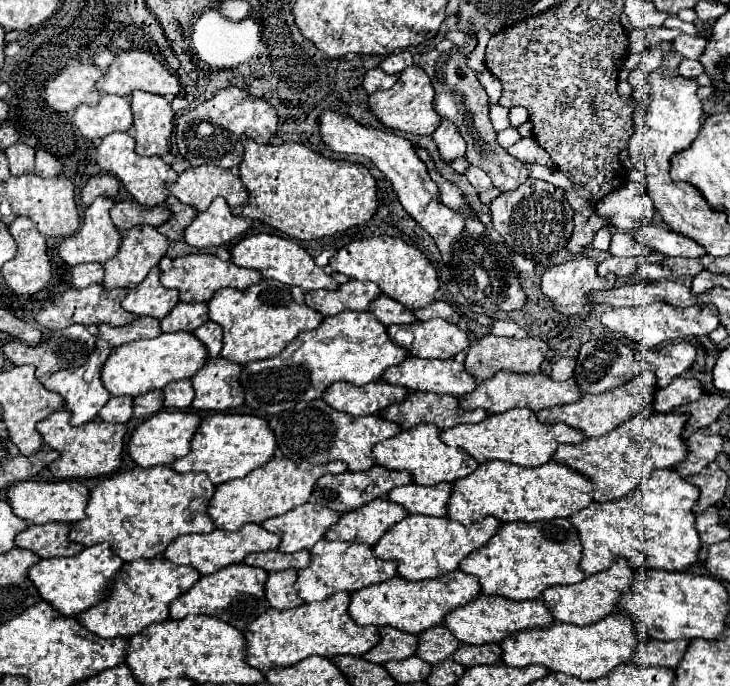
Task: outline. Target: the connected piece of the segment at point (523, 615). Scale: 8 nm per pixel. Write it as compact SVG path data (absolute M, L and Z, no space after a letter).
M480 594L474 602L462 606L462 608L452 610L446 616L444 624L452 630L452 634L460 642L482 646L482 644L490 644L490 642L500 644L506 638L510 638L512 634L528 630L528 628L548 628L548 626L554 624L554 616L546 608L546 604L540 602L540 598L538 600L514 602L514 600L508 600L504 596L486 596L486 594Z

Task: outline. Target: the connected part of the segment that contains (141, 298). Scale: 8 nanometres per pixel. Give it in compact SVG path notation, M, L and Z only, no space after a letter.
M154 266L144 282L128 292L122 300L122 308L136 314L136 316L154 316L162 320L176 304L178 304L178 290L164 288L160 282L162 270Z

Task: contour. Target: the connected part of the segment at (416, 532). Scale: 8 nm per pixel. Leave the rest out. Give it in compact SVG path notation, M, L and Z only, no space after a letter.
M406 516L402 522L392 526L380 542L374 546L374 554L382 560L398 562L398 574L406 580L426 580L438 578L446 572L452 572L460 566L462 558L466 558L472 550L484 546L496 530L500 530L502 522L494 516L488 516L482 522L464 526L460 522L448 518L434 518L434 516Z

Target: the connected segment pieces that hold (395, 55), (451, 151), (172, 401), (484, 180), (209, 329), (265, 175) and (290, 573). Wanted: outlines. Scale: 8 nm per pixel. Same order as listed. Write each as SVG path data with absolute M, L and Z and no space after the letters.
M404 50L404 52L392 52L392 54L384 56L382 62L380 62L380 68L382 68L386 74L398 74L398 72L402 72L404 68L408 68L410 64L414 64L412 54L410 54L408 50Z
M442 120L440 126L432 134L434 142L438 144L438 150L446 162L452 162L458 156L464 156L466 142L462 134L458 134L458 126L454 126L450 120Z
M178 380L164 388L164 406L186 410L194 400L194 388L190 380Z
M468 164L468 168L466 168L466 178L470 180L470 184L472 184L478 192L482 192L482 190L486 190L486 188L492 186L490 176L488 176L482 168L478 168L478 166L470 166L470 164Z
M208 320L202 328L194 330L194 336L200 338L206 344L210 358L216 358L220 354L220 348L222 348L222 328L216 326L216 322Z
M242 138L242 182L250 194L244 216L260 220L290 238L316 240L366 224L376 208L376 180L362 164L324 158L304 144L256 144Z
M294 568L282 570L282 572L270 572L268 582L266 582L266 598L272 608L276 610L286 610L286 608L296 608L302 606L302 598L294 590L298 572Z

